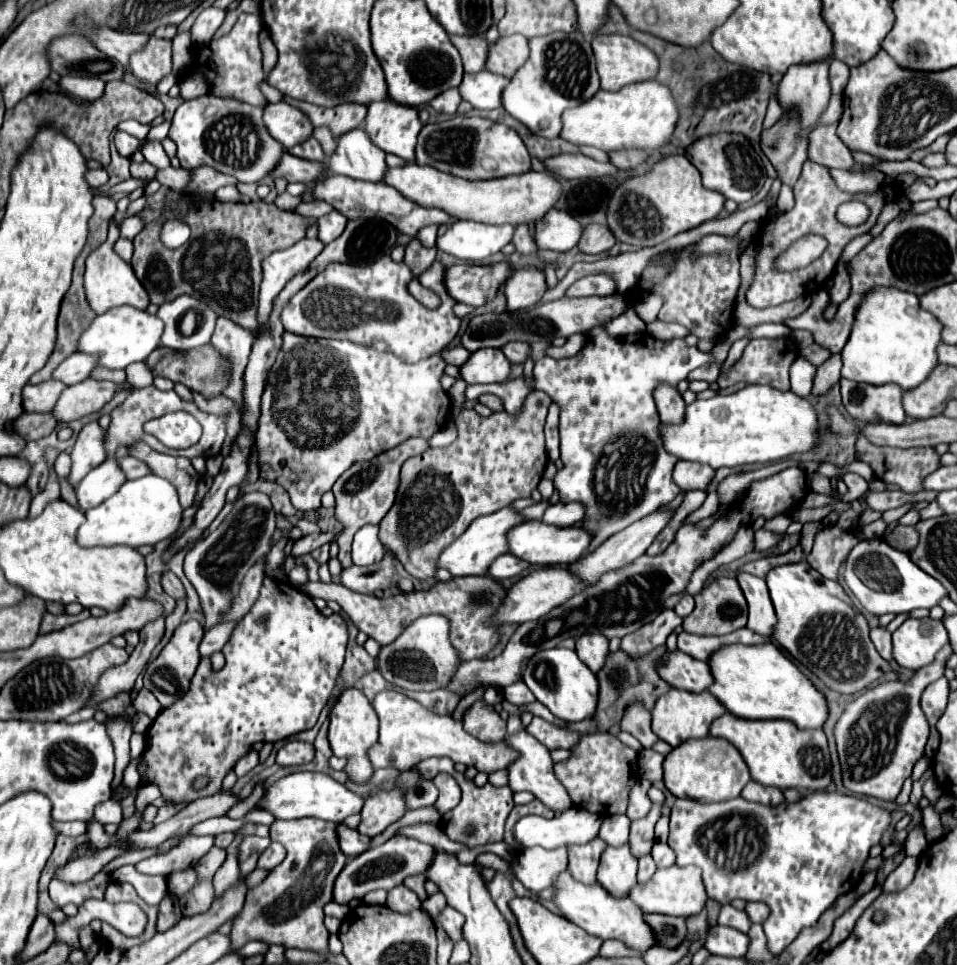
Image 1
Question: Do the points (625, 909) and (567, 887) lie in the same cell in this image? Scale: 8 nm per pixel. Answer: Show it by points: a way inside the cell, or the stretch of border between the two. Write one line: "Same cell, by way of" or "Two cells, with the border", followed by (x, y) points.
Same cell, by way of (617, 904)

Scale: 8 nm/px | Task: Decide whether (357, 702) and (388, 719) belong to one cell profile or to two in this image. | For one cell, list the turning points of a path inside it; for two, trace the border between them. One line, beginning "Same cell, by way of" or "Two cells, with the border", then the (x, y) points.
Two cells, with the border (372, 702), (373, 709), (378, 715), (378, 739), (368, 750), (368, 758), (374, 770)

